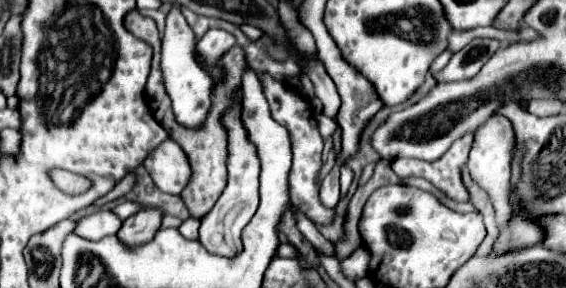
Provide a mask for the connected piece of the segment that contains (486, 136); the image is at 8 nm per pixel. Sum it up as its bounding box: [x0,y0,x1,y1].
[466,117,514,227]

